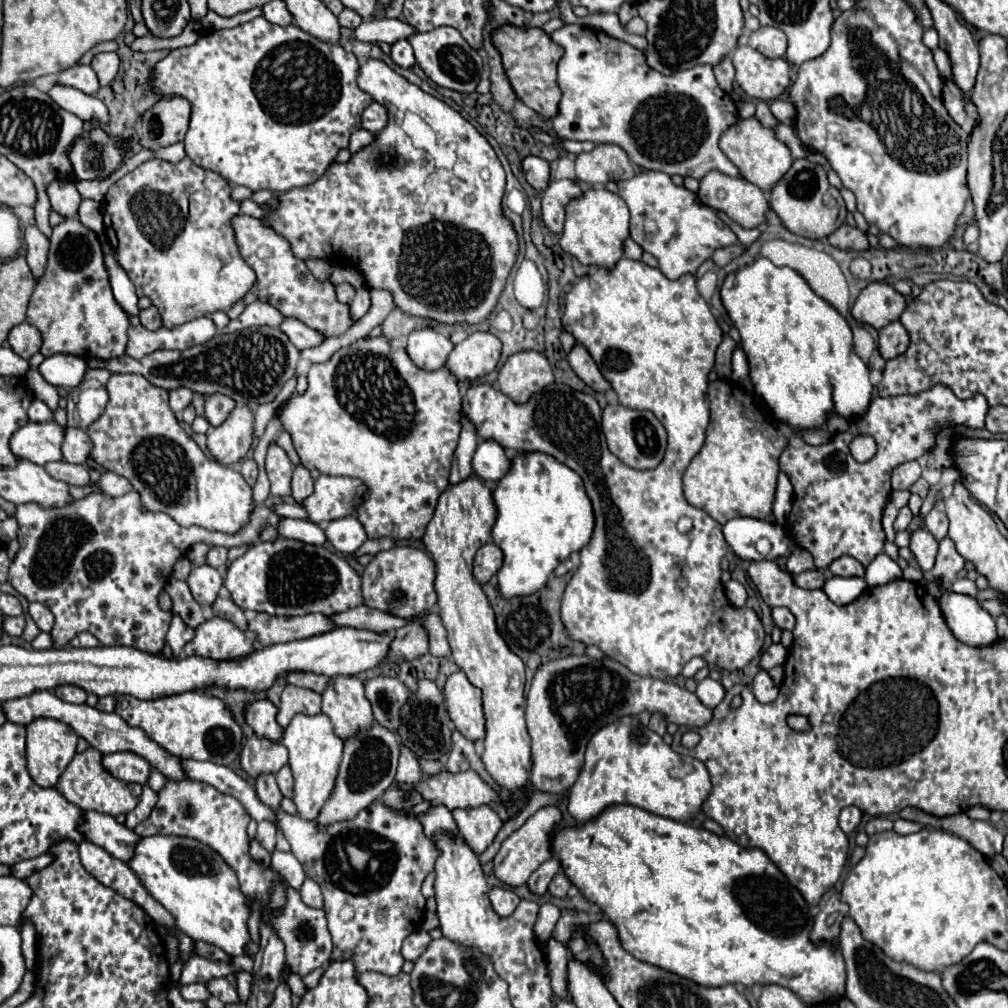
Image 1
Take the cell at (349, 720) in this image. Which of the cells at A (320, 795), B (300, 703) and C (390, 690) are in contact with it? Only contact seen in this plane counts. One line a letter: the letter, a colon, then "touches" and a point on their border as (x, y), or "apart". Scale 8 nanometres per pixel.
A: touches (334, 729)
B: touches (320, 702)
C: touches (368, 701)

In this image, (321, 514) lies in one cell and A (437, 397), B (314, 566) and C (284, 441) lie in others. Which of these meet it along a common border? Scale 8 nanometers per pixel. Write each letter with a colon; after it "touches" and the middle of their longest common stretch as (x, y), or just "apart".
A: touches (352, 477)
B: apart
C: apart

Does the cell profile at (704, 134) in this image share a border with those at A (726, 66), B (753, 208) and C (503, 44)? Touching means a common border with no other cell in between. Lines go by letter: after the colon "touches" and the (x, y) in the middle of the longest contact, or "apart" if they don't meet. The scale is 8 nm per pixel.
A: touches (717, 82)
B: touches (720, 171)
C: touches (556, 73)

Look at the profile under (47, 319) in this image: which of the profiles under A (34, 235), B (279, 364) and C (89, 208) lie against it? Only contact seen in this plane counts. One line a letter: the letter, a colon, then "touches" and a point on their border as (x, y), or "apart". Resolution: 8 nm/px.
A: touches (47, 260)
B: touches (112, 358)
C: touches (87, 226)

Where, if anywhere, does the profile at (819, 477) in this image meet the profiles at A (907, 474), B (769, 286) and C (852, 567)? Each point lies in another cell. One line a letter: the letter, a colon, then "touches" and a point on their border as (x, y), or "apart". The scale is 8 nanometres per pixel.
A: touches (896, 466)
B: touches (863, 413)
C: touches (849, 556)

